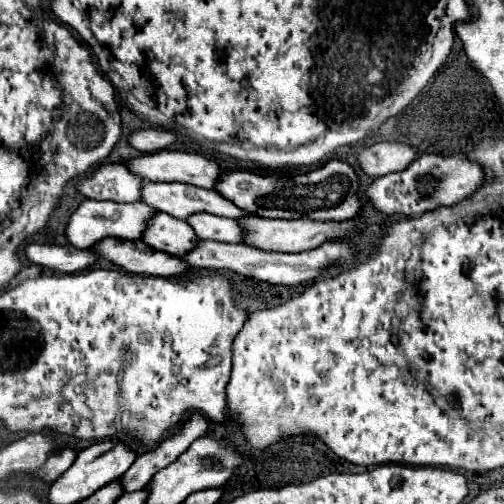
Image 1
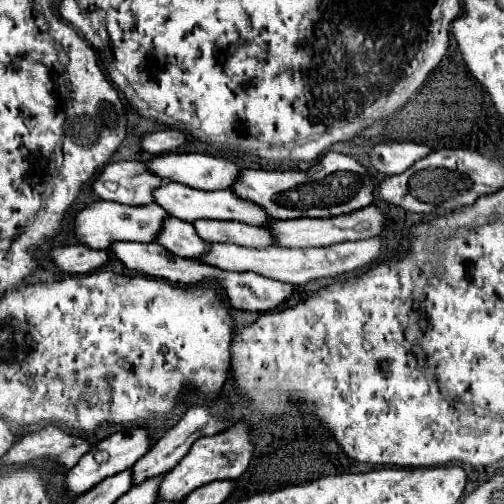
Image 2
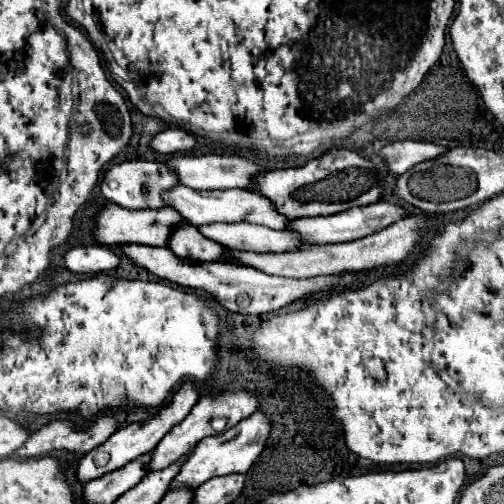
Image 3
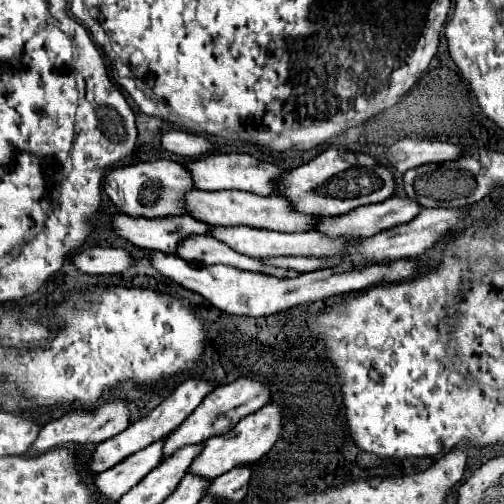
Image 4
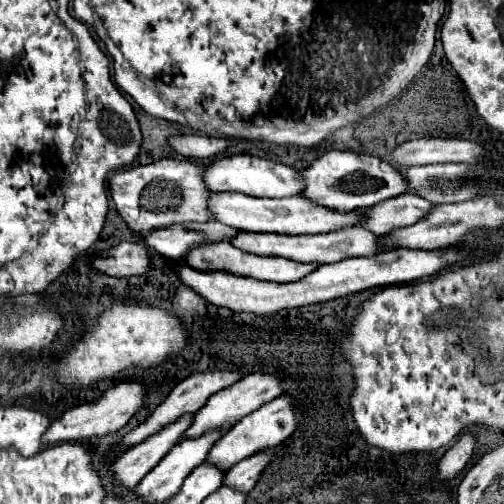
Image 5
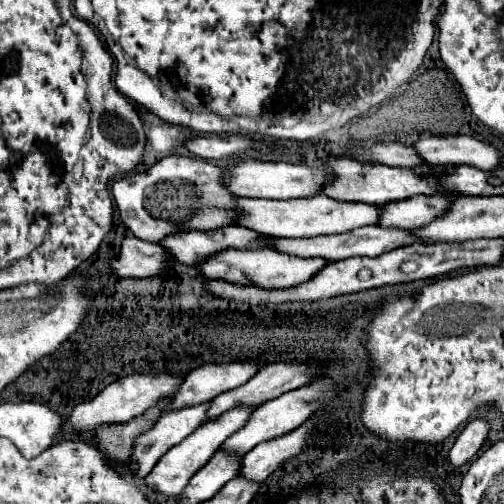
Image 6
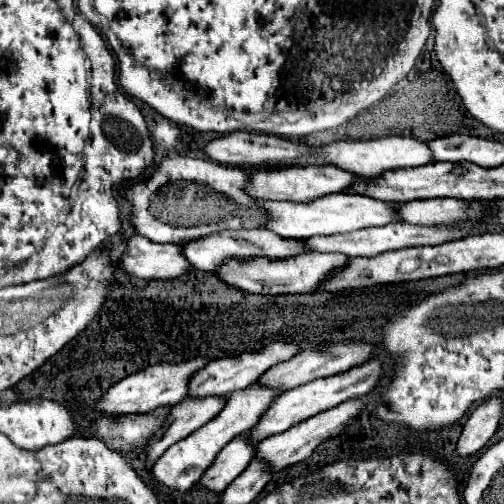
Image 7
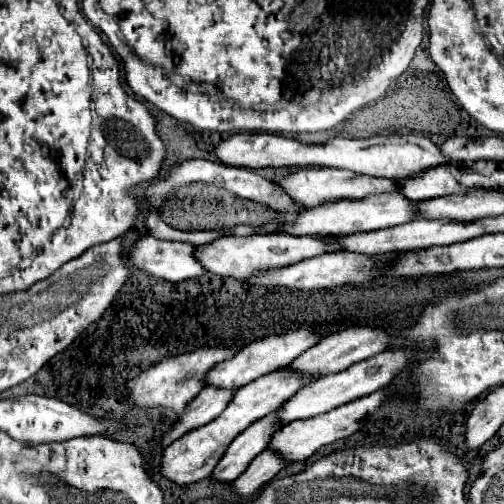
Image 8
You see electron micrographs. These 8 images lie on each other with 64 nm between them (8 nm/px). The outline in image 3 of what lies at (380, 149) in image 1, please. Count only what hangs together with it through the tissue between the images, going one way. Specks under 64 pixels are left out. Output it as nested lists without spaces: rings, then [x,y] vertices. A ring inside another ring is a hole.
[[[398,140],[380,150],[380,156],[388,162],[390,170],[394,174],[404,174],[412,166],[426,162],[426,160],[436,160],[438,156],[446,154],[450,148],[440,146],[434,142],[424,142],[424,140]]]

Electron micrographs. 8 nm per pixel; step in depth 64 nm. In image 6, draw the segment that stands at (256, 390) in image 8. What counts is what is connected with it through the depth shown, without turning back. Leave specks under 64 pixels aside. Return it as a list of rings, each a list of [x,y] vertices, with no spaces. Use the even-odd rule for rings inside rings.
[[[236,406],[236,408],[230,408],[228,412],[224,412],[224,416],[218,416],[216,420],[208,420],[204,422],[196,432],[192,432],[188,438],[184,438],[180,444],[176,444],[172,450],[168,450],[160,460],[158,464],[152,468],[152,472],[146,476],[146,484],[148,486],[154,486],[156,490],[160,490],[162,494],[168,494],[168,496],[178,496],[184,492],[186,484],[190,482],[190,478],[208,464],[208,460],[214,456],[214,452],[224,444],[224,440],[228,436],[232,436],[234,432],[238,432],[246,422],[248,418],[252,416],[252,410],[256,410],[256,406]]]

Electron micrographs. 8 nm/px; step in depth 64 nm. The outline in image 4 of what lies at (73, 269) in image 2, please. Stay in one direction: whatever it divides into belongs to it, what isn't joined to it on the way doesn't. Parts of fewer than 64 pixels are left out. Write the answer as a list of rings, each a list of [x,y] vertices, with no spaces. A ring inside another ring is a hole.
[[[88,248],[72,258],[88,274],[122,274],[136,264],[136,258],[124,248]]]

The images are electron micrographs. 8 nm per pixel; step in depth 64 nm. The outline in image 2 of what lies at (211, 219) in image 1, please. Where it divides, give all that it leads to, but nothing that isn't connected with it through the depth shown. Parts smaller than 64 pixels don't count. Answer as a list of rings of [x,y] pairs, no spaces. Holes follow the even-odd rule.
[[[198,220],[194,224],[198,236],[208,242],[230,242],[246,248],[274,248],[278,246],[276,236],[262,226],[250,226],[244,222],[220,222],[220,220]]]

